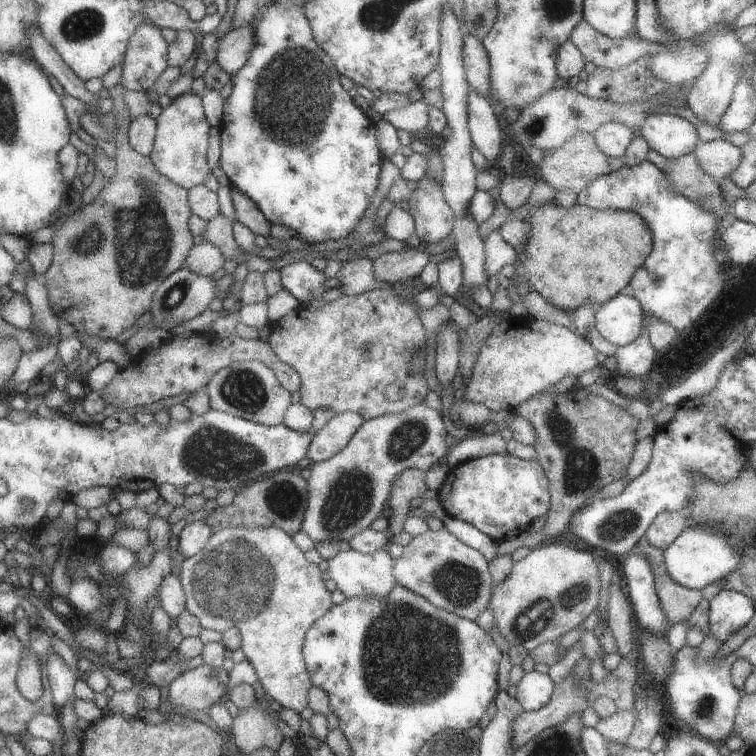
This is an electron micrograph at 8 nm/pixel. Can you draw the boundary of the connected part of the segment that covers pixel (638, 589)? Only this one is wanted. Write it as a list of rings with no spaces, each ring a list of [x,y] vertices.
[[[630,552],[622,562],[622,574],[628,588],[628,598],[636,616],[637,624],[654,636],[666,636],[666,616],[660,608],[653,582],[652,566],[646,556]]]

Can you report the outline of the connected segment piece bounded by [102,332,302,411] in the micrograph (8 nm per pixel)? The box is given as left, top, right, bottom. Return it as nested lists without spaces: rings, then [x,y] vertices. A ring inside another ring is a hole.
[[[210,332],[196,333],[189,338],[174,337],[158,352],[148,354],[139,360],[134,360],[132,366],[116,374],[116,379],[104,392],[104,400],[113,404],[120,410],[132,411],[141,406],[151,405],[160,402],[164,398],[170,398],[189,392],[190,395],[198,393],[213,383],[218,372],[225,371],[232,364],[242,361],[260,361],[270,366],[282,385],[290,392],[295,393],[302,388],[302,376],[300,372],[287,364],[274,351],[270,342],[260,339],[246,340],[236,333],[230,338],[216,336]]]

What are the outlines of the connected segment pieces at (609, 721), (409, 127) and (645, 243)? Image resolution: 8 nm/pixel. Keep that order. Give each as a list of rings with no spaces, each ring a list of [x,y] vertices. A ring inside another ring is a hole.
[[[632,706],[630,710],[618,710],[608,718],[598,720],[595,730],[598,730],[606,743],[616,742],[626,745],[626,740],[631,736],[636,722],[636,710]]]
[[[423,101],[412,102],[404,108],[394,108],[394,110],[388,110],[384,114],[383,120],[390,122],[398,130],[407,131],[409,134],[418,132],[426,128],[428,124],[428,110],[429,106]]]
[[[551,201],[533,208],[526,222],[530,228],[528,240],[524,247],[517,250],[517,258],[520,260],[513,264],[516,269],[514,279],[516,283],[526,282],[530,292],[537,292],[547,303],[571,315],[586,302],[602,305],[621,294],[652,252],[652,232],[648,224],[642,220],[642,216],[638,216],[636,212],[590,210],[578,204],[567,210]]]

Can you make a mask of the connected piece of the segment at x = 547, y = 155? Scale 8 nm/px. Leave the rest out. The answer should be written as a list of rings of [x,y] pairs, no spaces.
[[[578,131],[574,136],[570,136],[561,148],[550,150],[550,152],[544,151],[544,158],[542,158],[538,167],[543,180],[558,191],[569,188],[579,194],[586,189],[590,182],[612,172],[608,164],[609,158],[610,156],[606,156],[604,152],[600,151],[592,133]]]

